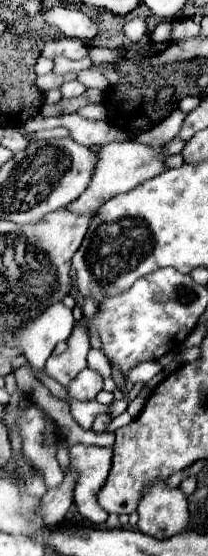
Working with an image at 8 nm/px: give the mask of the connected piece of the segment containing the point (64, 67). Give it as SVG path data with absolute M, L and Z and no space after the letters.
M58 56L54 59L53 71L55 71L57 75L63 75L63 73L78 72L83 69L89 69L91 65L93 65L93 63L91 63L89 57L85 57L85 59L79 61L71 61L71 59Z

